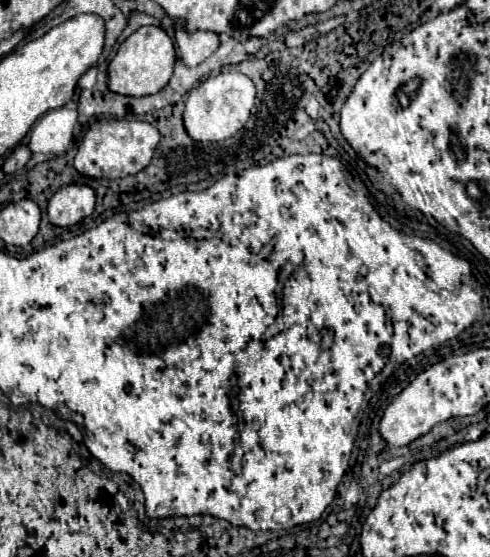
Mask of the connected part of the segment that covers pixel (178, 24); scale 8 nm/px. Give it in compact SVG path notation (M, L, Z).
M173 18L173 22L175 22L177 52L179 52L181 62L185 66L201 64L203 60L207 60L219 48L219 36L215 32L207 32L207 30L187 32L185 20Z

